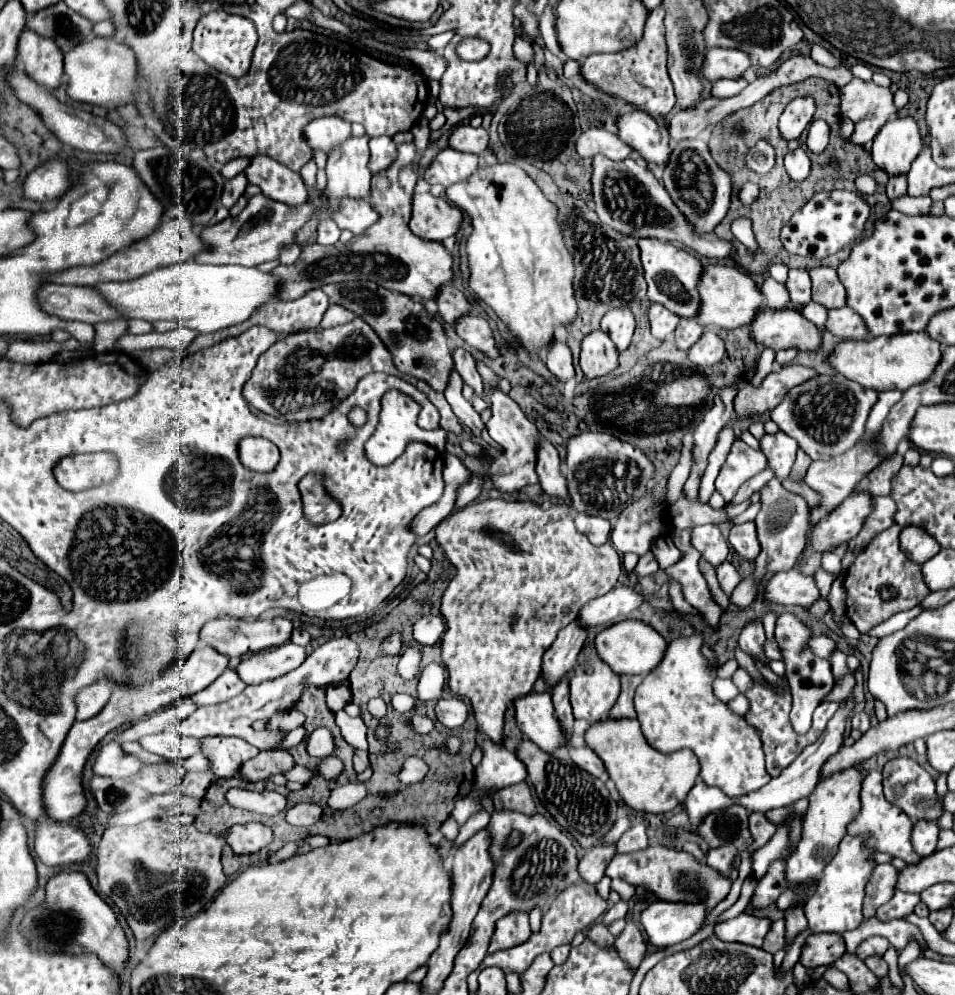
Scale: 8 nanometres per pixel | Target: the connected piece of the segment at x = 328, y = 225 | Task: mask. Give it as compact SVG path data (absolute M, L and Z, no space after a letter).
M323 222L319 226L319 232L317 232L317 242L319 244L325 244L325 246L331 246L331 244L337 244L339 242L339 234L341 230L337 228L335 222Z

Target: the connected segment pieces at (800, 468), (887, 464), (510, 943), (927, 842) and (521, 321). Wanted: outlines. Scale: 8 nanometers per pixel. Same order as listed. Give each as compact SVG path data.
M799 448L799 450L797 450L797 460L795 460L795 464L793 464L793 474L791 474L791 478L793 478L793 480L801 480L801 474L809 468L809 464L811 464L811 458Z
M891 454L891 458L887 458L871 474L867 474L851 494L855 496L857 492L865 490L873 496L875 494L887 496L891 492L891 478L901 470L901 466L903 466L903 454Z
M509 912L507 916L497 920L497 928L495 928L495 934L491 938L489 954L521 944L521 942L525 942L525 938L529 934L531 934L529 914L525 914L525 912Z
M917 822L913 828L913 848L915 852L925 858L931 856L937 850L937 838L939 838L939 826L937 822Z
M495 164L489 168L479 168L477 174L473 174L473 178L469 178L469 182L461 182L461 184L453 184L447 188L447 200L451 204L455 204L459 210L463 210L469 218L471 218L471 226L473 226L473 234L467 240L467 254L469 254L469 266L471 266L471 290L485 302L489 304L497 316L501 320L507 322L509 330L521 340L523 348L527 352L539 352L539 350L547 350L553 338L553 330L557 324L569 324L575 316L577 316L577 302L573 298L573 258L569 258L569 252L565 250L563 244L563 234L557 222L557 208L545 198L545 194L539 190L539 186L533 182L533 178L521 170L519 166L513 164Z

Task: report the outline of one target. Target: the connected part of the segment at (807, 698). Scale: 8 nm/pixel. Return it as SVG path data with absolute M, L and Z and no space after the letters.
M791 612L779 614L777 626L775 626L775 642L779 644L783 664L785 664L785 680L793 694L791 724L799 734L805 734L805 730L809 730L815 706L821 702L821 698L825 698L831 692L831 688L835 684L833 672L831 672L831 662L825 658L819 658L811 652L811 648L809 648L811 636L813 636L813 630L807 624L803 624L795 614L791 614Z

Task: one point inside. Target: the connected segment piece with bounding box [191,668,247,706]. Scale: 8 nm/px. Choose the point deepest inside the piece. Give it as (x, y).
(227, 685)

